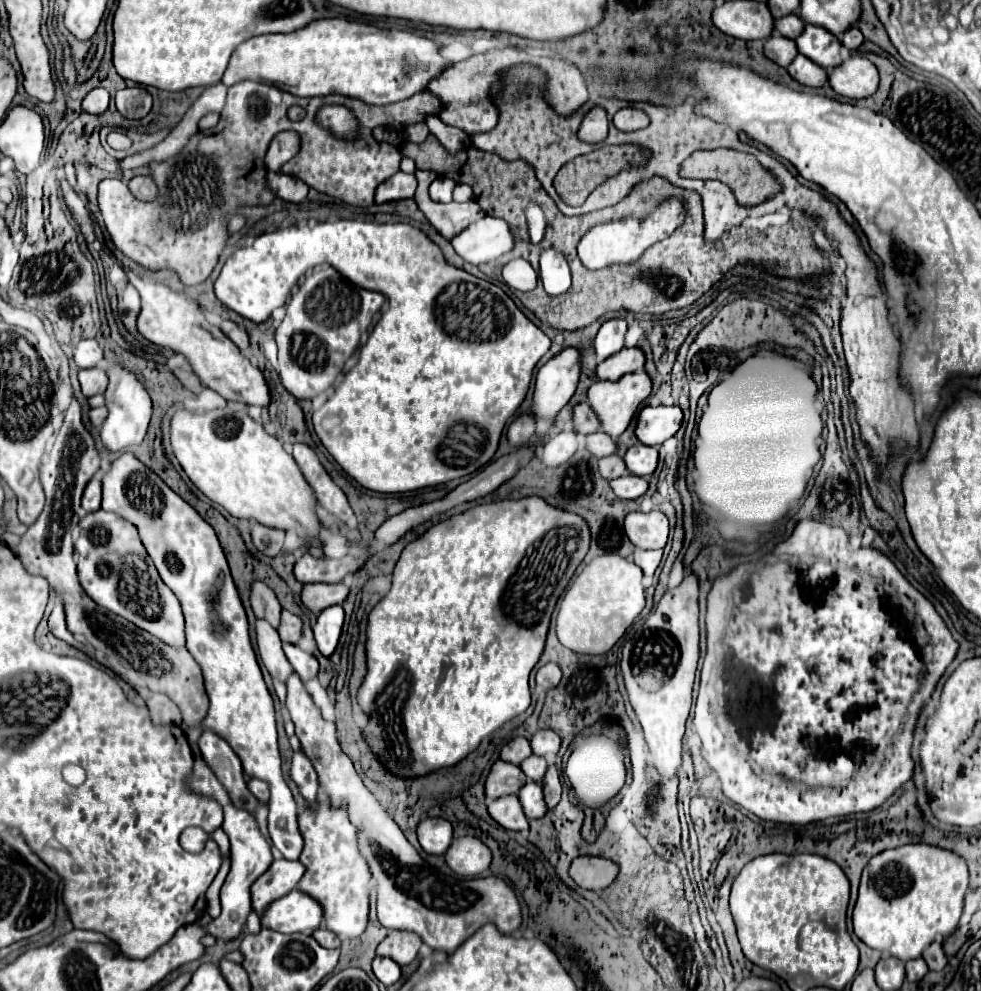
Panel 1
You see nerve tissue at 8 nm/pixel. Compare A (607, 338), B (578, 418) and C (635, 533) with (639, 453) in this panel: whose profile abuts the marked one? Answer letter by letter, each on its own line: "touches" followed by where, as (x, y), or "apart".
A: apart
B: apart
C: apart

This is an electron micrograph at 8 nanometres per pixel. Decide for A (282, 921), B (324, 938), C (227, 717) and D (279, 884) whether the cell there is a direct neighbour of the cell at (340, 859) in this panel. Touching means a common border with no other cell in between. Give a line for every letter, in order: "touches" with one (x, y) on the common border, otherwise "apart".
A: touches (317, 901)
B: touches (334, 933)
C: touches (301, 836)
D: touches (304, 873)

